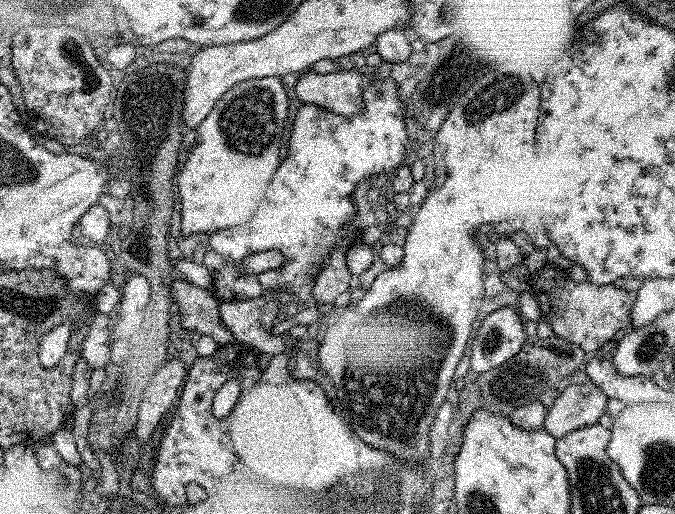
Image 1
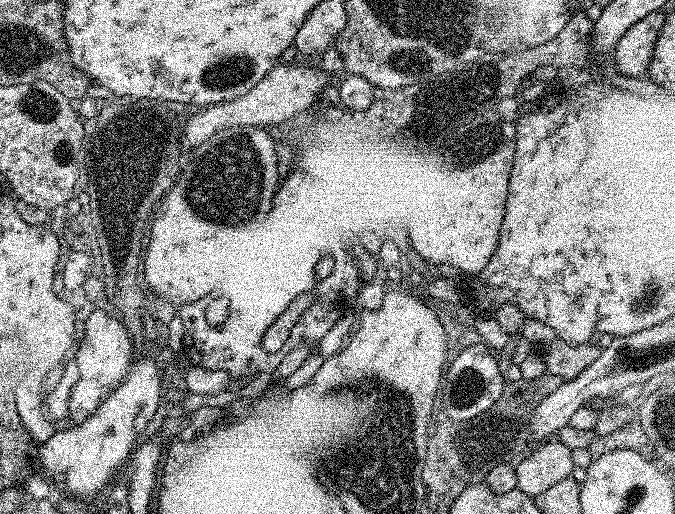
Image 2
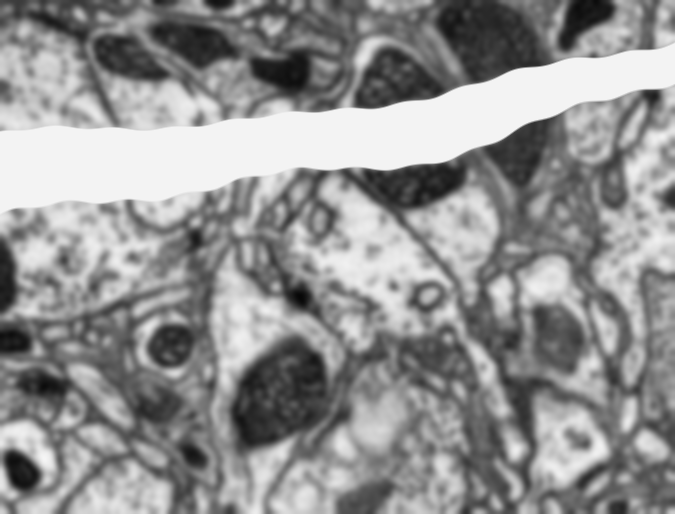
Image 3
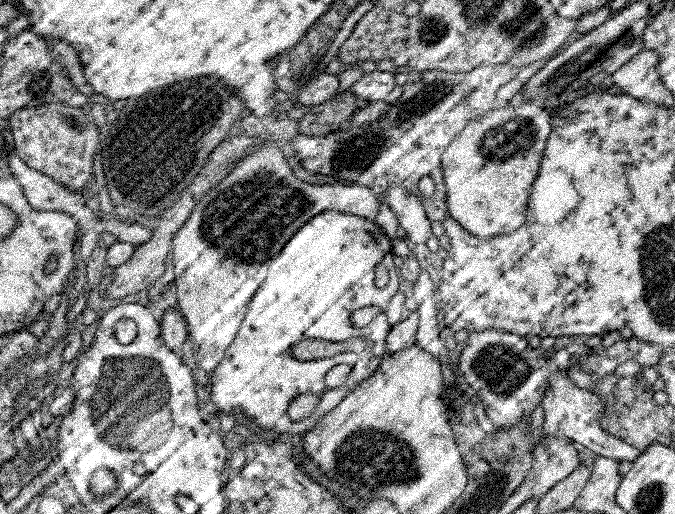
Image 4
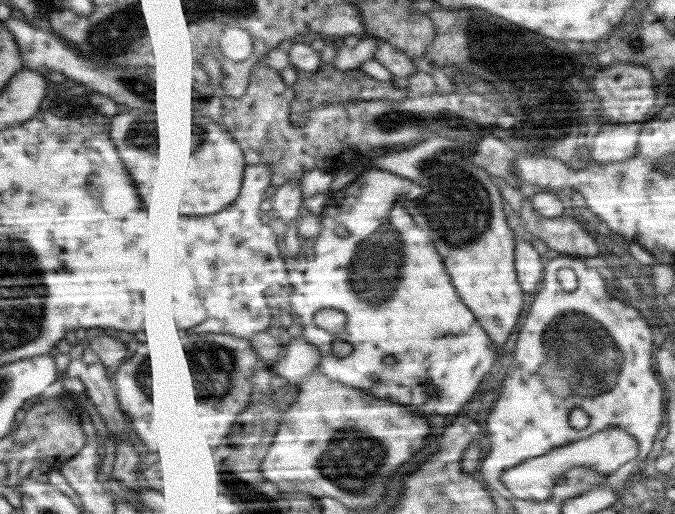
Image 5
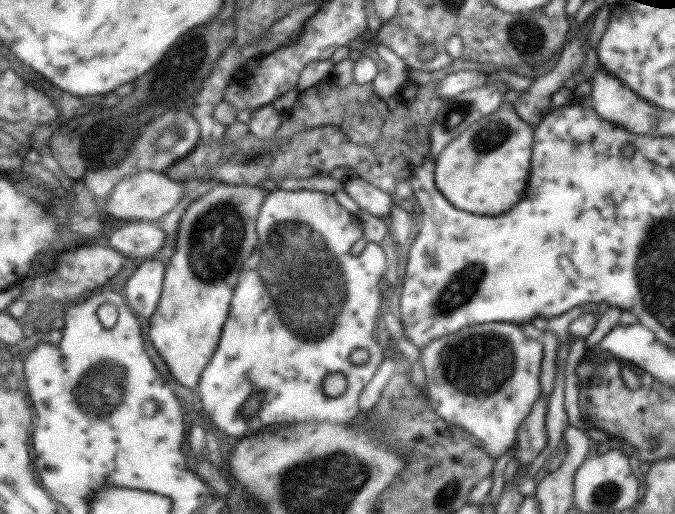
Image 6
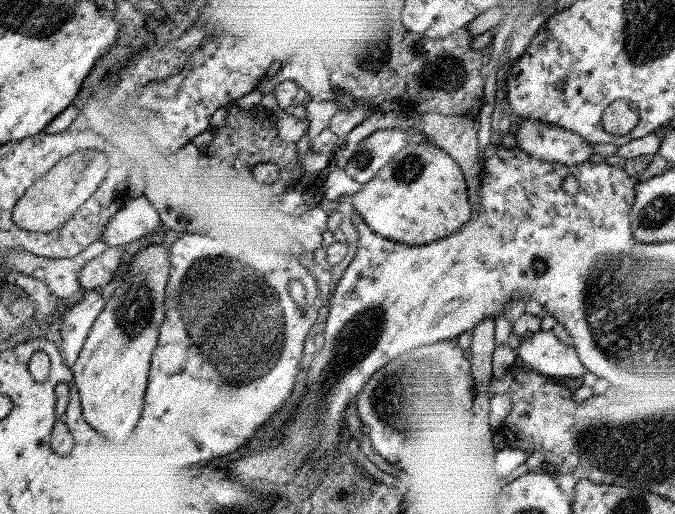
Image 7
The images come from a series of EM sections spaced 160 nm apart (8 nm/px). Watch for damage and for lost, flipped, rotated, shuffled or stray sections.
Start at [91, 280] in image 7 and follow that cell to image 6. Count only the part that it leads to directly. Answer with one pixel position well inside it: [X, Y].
[139, 241]

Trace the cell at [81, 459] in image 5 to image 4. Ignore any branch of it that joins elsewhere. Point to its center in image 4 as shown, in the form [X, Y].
[598, 495]

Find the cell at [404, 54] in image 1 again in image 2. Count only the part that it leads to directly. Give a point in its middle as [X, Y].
[356, 92]

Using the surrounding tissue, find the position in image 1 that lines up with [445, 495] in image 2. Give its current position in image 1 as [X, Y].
[461, 445]

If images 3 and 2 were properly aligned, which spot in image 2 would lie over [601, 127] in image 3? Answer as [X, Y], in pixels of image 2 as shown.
[32, 180]

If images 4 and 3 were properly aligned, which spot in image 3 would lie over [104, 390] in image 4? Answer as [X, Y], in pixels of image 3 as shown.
[584, 324]

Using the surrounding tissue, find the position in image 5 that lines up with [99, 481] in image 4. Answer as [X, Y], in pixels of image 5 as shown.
[618, 431]

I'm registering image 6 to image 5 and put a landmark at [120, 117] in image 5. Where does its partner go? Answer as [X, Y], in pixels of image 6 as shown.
[516, 108]

